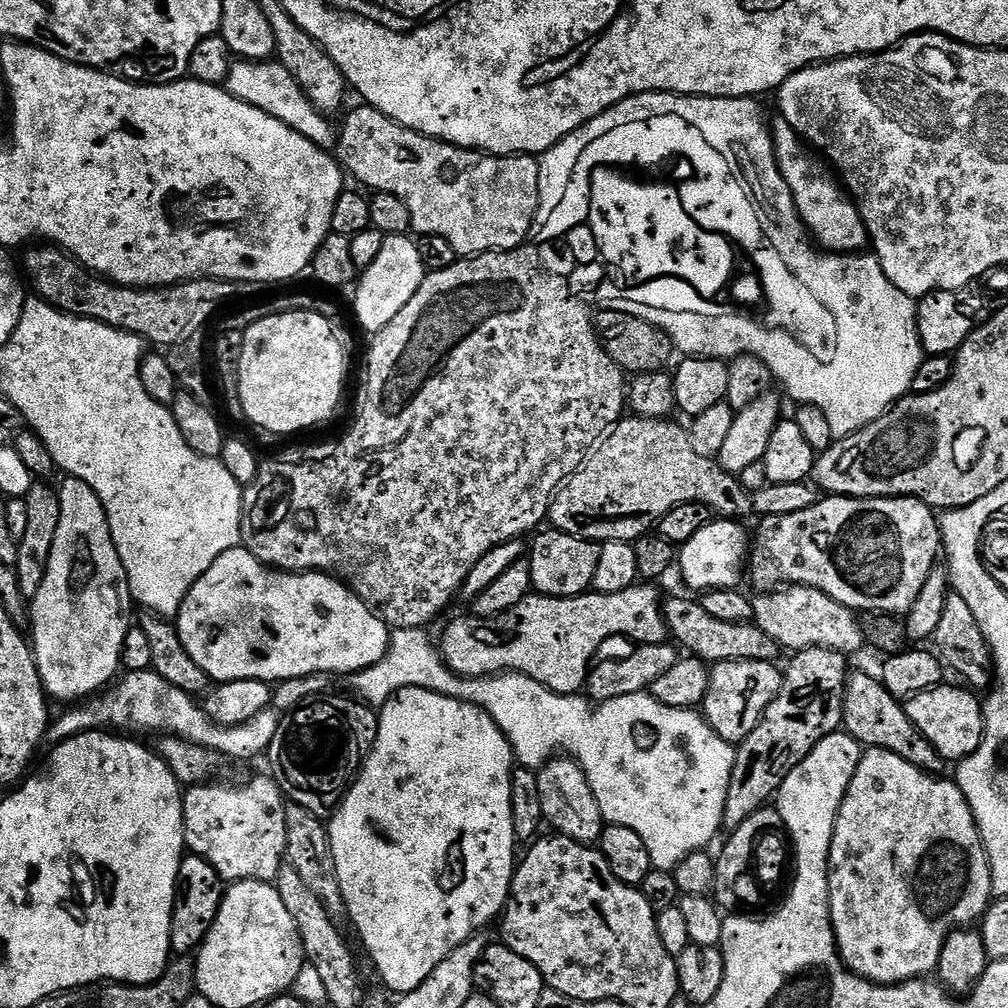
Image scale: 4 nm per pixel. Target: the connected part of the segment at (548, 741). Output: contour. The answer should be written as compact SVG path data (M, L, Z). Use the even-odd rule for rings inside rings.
M424 628L395 629L384 657L374 666L364 668L351 677L351 691L376 710L383 708L394 693L404 688L425 688L472 704L475 708L483 708L490 718L494 718L510 742L515 763L521 768L539 770L553 759L554 754L567 754L582 766L590 782L590 790L594 790L594 798L598 798L598 806L605 821L608 824L630 826L634 834L641 836L646 850L650 850L653 868L660 868L663 872L671 872L691 852L707 849L716 831L721 831L726 790L730 786L730 774L736 761L736 748L726 743L699 711L662 706L662 702L655 700L647 691L626 694L594 706L593 701L583 695L563 696L552 692L542 686L542 682L534 682L534 678L523 676L521 672L501 672L495 676L457 676L444 663L443 655L437 645L436 648L432 645L426 633Z

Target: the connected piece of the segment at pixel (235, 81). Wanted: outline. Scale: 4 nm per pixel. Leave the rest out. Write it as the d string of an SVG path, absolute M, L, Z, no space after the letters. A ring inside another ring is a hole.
M236 62L226 81L228 92L234 98L278 118L278 122L286 122L290 130L298 130L302 138L310 138L318 147L325 150L332 150L338 144L337 129L332 129L327 124L325 113L319 112L317 108L306 98L302 86L279 62Z

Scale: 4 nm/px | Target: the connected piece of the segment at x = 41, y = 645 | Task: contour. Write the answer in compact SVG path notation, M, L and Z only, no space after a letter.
M69 475L63 479L58 484L60 521L54 534L54 546L50 550L42 586L30 600L30 643L45 693L53 701L80 702L95 697L117 679L116 671L122 668L124 639L130 627L128 611L134 608L134 604L127 571L116 549L103 502L90 486L86 486L86 482Z

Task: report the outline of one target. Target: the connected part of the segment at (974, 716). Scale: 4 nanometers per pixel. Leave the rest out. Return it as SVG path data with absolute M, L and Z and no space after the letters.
M941 682L935 688L927 688L925 692L918 692L909 696L904 709L914 722L917 730L927 738L930 746L938 750L938 754L946 762L959 762L966 759L982 742L984 733L984 709L982 700L975 691L967 687L955 688L949 682Z

